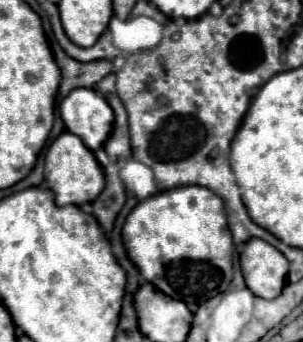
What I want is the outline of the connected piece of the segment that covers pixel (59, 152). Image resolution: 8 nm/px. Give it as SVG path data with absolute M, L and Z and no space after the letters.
M63 131L45 153L45 183L55 193L57 205L83 205L97 199L105 187L103 169L97 163L95 155L83 145L77 135Z

